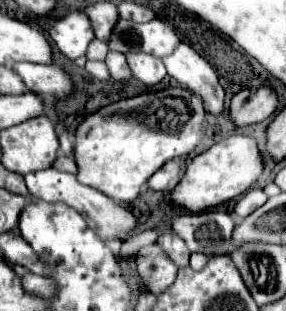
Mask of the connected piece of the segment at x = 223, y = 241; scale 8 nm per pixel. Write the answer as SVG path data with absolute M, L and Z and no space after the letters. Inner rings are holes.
M225 210L183 214L173 222L173 230L185 240L189 252L223 256L233 250L233 218Z

